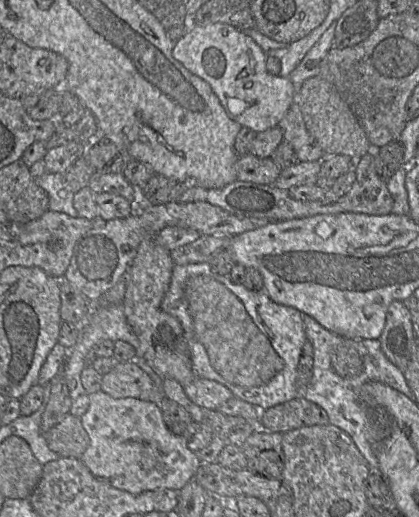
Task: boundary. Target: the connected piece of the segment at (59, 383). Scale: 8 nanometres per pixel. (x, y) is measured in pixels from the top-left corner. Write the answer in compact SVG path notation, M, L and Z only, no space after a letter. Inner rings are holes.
M60 372L50 381L50 398L41 417L40 430L46 434L67 413L72 404L68 387Z

